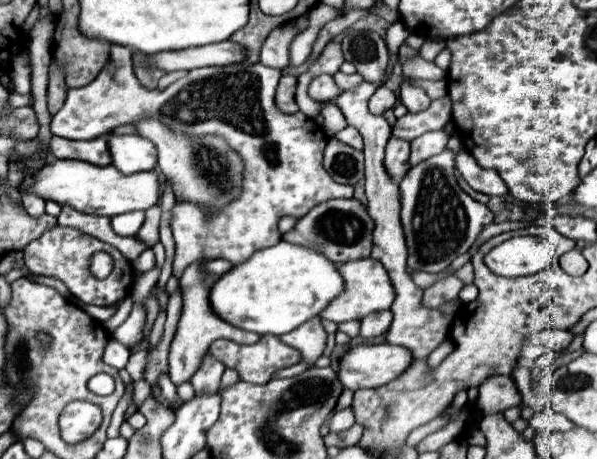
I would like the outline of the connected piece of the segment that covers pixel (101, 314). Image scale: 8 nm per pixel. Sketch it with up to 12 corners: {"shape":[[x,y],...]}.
{"shape":[[83,306],[87,316],[97,322],[109,320],[117,306]]}

